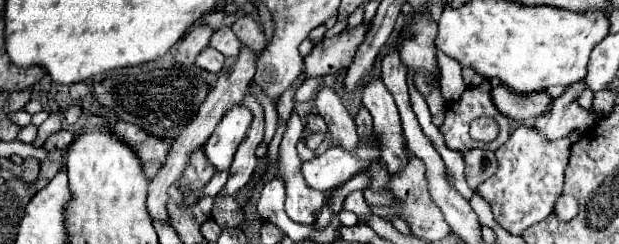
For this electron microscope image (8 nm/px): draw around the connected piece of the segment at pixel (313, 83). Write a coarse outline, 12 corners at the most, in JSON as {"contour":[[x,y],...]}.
{"contour":[[321,79],[305,81],[297,91],[297,101],[311,101],[321,87]]}

